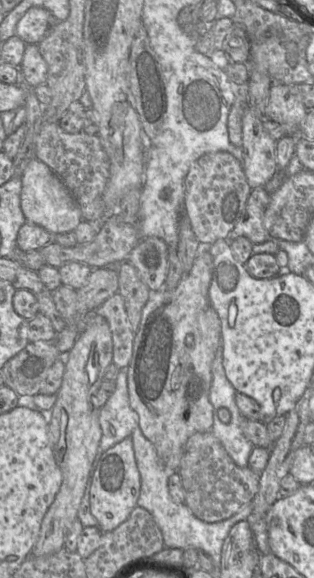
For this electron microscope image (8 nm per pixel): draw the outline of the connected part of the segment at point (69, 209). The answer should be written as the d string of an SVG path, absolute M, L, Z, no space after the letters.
M33 158L22 176L21 209L26 221L42 226L51 234L72 232L83 220L82 212L62 180L42 161Z

